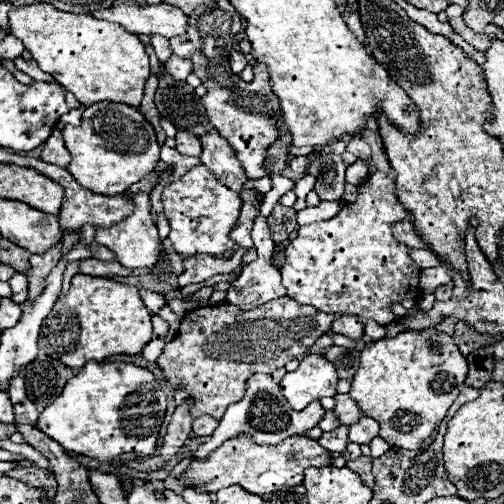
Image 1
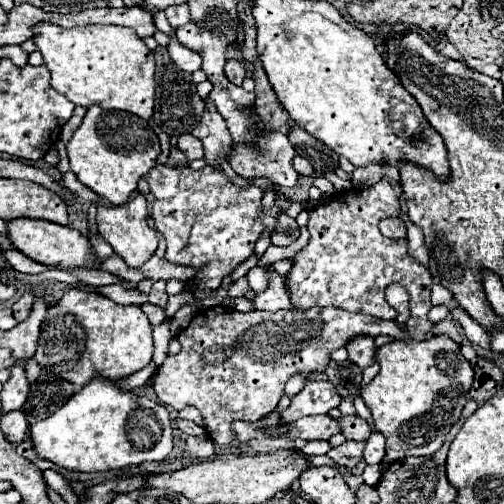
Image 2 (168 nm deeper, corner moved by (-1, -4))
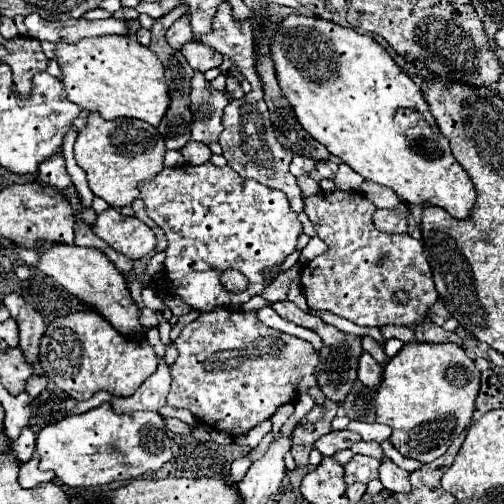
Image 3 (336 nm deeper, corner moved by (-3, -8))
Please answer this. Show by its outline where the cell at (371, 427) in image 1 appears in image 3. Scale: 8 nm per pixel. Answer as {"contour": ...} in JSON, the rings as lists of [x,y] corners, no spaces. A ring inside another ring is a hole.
{"contour":[[[382,458],[380,462],[380,470],[378,470],[380,482],[384,484],[386,490],[390,492],[408,492],[410,482],[408,482],[408,472],[398,468],[390,458]]]}

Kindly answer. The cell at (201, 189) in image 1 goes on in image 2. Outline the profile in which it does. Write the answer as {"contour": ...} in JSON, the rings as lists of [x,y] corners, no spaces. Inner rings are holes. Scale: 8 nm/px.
{"contour":[[[158,164],[144,176],[144,180],[154,196],[150,212],[156,230],[164,236],[168,246],[166,260],[198,270],[194,276],[198,282],[194,290],[216,290],[222,278],[230,276],[234,268],[254,252],[262,232],[276,232],[278,212],[286,212],[290,206],[290,200],[278,186],[274,186],[274,206],[262,208],[262,188],[254,184],[240,188],[224,174],[222,168],[210,168],[210,164],[200,170],[192,170],[190,166],[170,168],[168,164]]]}

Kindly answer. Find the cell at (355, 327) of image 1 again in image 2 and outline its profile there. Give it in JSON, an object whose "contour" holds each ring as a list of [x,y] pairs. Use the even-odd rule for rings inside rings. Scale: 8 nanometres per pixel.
{"contour":[[[356,336],[348,346],[348,358],[358,364],[358,368],[366,368],[374,362],[374,354],[376,354],[376,346],[374,346],[374,338],[370,336]]]}

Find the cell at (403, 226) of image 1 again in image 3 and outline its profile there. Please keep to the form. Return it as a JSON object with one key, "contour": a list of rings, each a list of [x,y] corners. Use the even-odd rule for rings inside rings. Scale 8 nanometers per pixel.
{"contour":[[[402,204],[396,210],[376,210],[374,212],[374,226],[386,234],[404,234],[408,232],[406,220],[406,206]]]}

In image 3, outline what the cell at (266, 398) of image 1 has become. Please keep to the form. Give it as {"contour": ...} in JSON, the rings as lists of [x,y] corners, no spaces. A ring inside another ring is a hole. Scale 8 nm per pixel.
{"contour":[[[332,430],[324,436],[320,436],[314,442],[314,448],[320,450],[324,456],[332,456],[334,452],[342,450],[342,448],[350,448],[356,440],[360,440],[360,436],[356,432],[350,430]]]}

